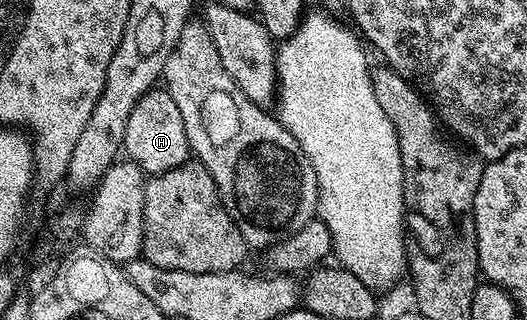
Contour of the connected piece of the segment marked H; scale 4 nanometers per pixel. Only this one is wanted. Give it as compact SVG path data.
M165 87L151 88L136 102L128 118L124 152L129 159L139 164L143 173L150 176L159 176L161 172L172 170L191 159L188 134L184 134L184 118L180 118L180 110L176 102L172 102L172 94Z

